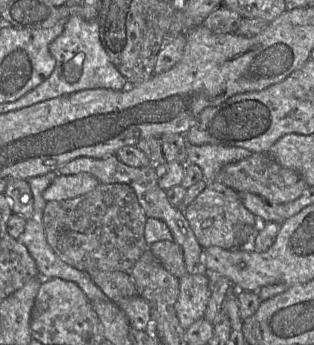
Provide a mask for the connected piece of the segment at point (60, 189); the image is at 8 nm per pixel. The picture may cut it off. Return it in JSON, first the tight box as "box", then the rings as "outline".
{"box":[42,173,99,202],"outline":[[[88,173],[60,174],[44,190],[42,196],[47,202],[72,199],[92,191],[99,183],[94,176]]]}

